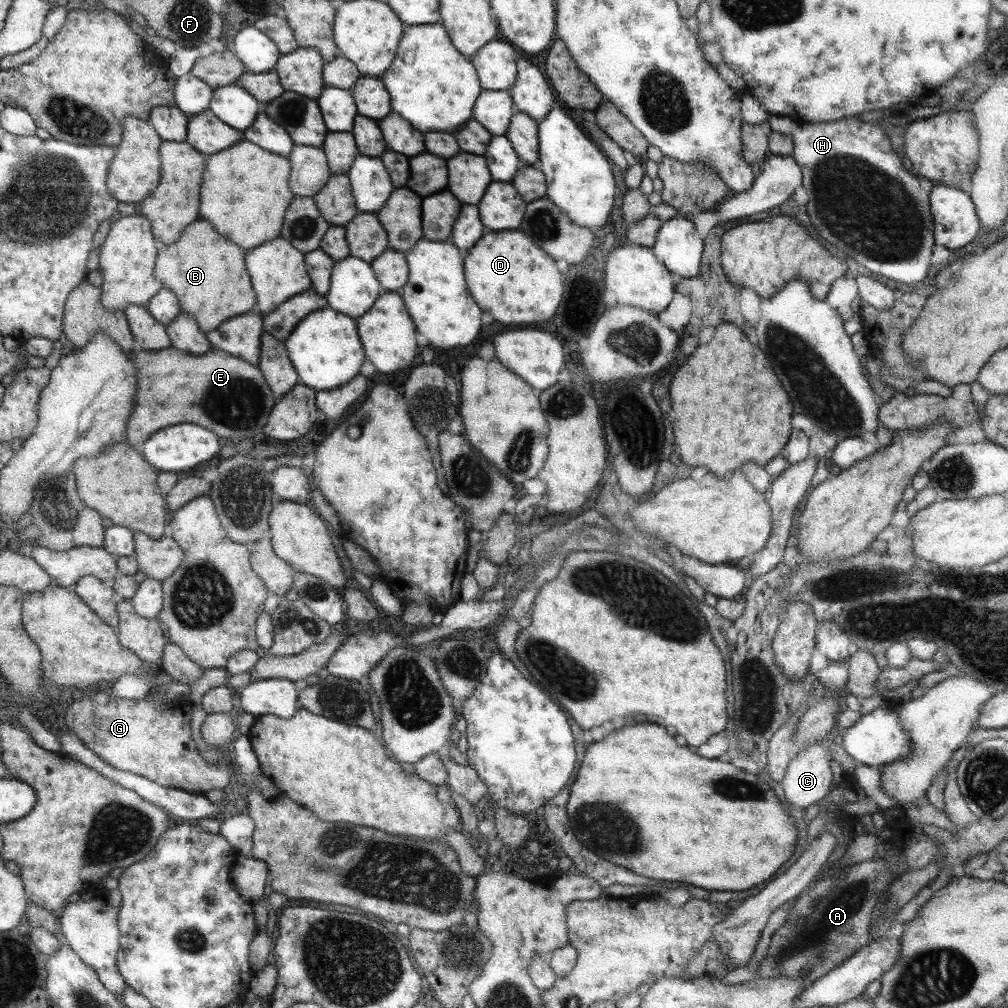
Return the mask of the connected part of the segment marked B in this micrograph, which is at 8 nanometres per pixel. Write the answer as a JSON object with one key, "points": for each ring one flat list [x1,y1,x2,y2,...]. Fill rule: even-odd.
{"points":[[195,222,185,230,174,244,158,251,153,275,176,294,181,313,194,317,198,327,208,333,225,319,253,310,255,296,245,272,245,252,239,246,219,236,209,222]]}

